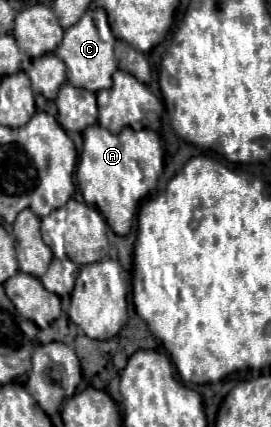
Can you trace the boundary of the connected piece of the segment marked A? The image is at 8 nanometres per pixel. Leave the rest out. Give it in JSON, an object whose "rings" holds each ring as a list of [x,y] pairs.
{"rings":[[[99,124],[89,126],[83,132],[83,154],[79,158],[79,166],[77,166],[77,182],[81,188],[81,194],[85,198],[87,204],[95,206],[107,220],[107,224],[111,226],[111,230],[115,234],[129,234],[129,230],[133,228],[133,220],[137,216],[137,206],[139,202],[149,194],[149,190],[153,190],[157,186],[159,174],[163,170],[163,146],[161,146],[161,138],[157,136],[157,132],[153,130],[131,130],[131,128],[123,128],[123,132],[119,136],[111,134],[109,130],[105,130]]]}

